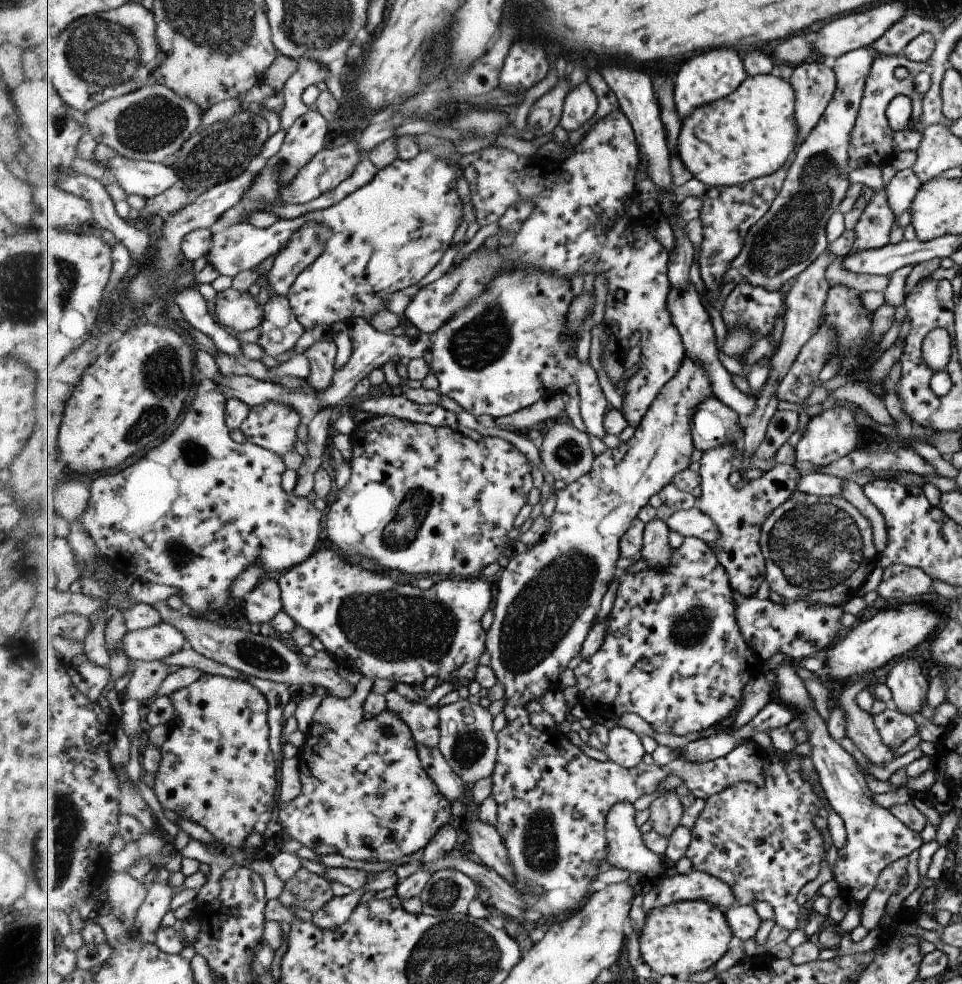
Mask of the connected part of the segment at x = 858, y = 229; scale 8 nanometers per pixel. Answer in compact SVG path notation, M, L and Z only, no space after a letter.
M891 165L881 168L883 188L879 192L874 192L869 203L863 208L854 225L855 238L853 238L853 244L848 254L881 248L888 243L889 232L893 222L896 222L896 218L885 202L884 188L895 173L895 168Z

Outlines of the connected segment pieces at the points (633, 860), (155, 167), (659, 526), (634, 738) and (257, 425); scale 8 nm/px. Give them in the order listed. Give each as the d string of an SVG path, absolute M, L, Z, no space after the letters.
M619 802L608 814L608 857L606 861L615 868L628 872L640 872L643 878L654 877L668 868L664 857L655 854L644 841L644 833L636 821L635 806L630 802Z
M121 155L115 156L107 167L127 194L139 194L145 198L155 198L181 180L174 167L151 161L134 161Z
M656 517L646 523L642 558L648 564L648 568L661 570L663 566L669 566L674 550L669 544L671 531L667 521L663 522Z
M615 727L609 731L605 752L613 762L628 769L639 766L645 756L641 735L622 727Z
M267 402L251 408L241 428L247 443L253 443L281 456L295 450L301 414L285 402Z

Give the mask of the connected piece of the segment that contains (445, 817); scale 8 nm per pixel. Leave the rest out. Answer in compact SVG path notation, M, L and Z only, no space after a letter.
M362 676L356 685L355 694L351 698L335 698L334 696L325 697L321 706L317 708L317 712L313 718L312 731L305 735L305 741L297 752L297 757L300 764L301 782L303 788L301 794L291 800L291 802L282 802L278 804L278 818L281 826L286 831L286 834L291 839L296 839L304 846L310 848L316 854L342 854L347 858L361 862L380 862L380 863L397 863L405 856L413 856L421 850L425 850L427 846L432 844L433 838L440 833L441 828L445 824L450 824L453 820L452 802L441 792L437 783L429 776L425 770L424 763L421 762L419 752L417 752L417 744L409 725L395 711L384 710L377 716L372 716L370 719L363 719L363 704L367 700L367 696L373 690L374 679L368 676Z

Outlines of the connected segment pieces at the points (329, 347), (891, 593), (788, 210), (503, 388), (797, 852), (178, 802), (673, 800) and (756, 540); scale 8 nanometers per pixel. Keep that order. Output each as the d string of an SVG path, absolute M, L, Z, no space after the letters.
M329 339L327 342L317 342L304 353L311 362L311 376L307 379L308 385L317 392L329 390L336 372L337 343L333 339Z
M897 563L882 569L875 591L881 598L915 598L932 590L931 581L921 569Z
M861 47L857 50L842 54L835 58L833 76L835 76L835 90L829 100L828 105L817 124L813 126L811 132L807 134L805 142L798 147L793 164L785 180L779 196L773 202L771 210L749 230L745 238L745 248L741 254L735 258L731 268L725 274L725 283L734 282L735 285L741 282L749 282L753 286L763 286L767 290L781 290L786 282L795 280L813 261L819 259L819 252L825 248L825 234L823 228L827 228L829 217L836 211L841 199L845 196L845 190L849 186L847 182L847 144L849 144L849 132L853 128L857 109L863 96L864 82L868 78L869 66L877 56L875 50L869 47Z
M535 266L535 268L533 268L533 269L532 269L532 270L515 270L515 272L505 272L505 274L499 274L499 276L497 276L497 278L493 278L493 281L492 281L492 282L491 282L491 284L489 284L489 286L487 286L487 290L485 290L485 293L483 293L483 294L481 294L481 296L480 296L480 297L479 297L479 298L477 298L477 299L476 299L476 300L474 300L474 301L473 301L473 302L472 302L472 305L471 305L471 306L469 306L469 308L465 308L465 310L463 310L463 312L461 312L461 313L459 313L459 314L457 314L457 316L455 316L455 318L451 318L451 320L449 320L449 322L447 322L447 324L444 324L444 326L443 326L443 327L441 327L441 328L440 328L440 329L439 329L439 330L437 330L437 332L435 332L435 333L434 333L434 334L433 334L433 337L434 337L434 343L433 343L433 346L432 346L432 348L431 348L431 350L430 350L430 352L431 352L431 356L432 356L432 363L431 363L431 364L430 364L430 367L431 367L431 370L432 370L432 372L433 372L433 373L434 373L434 375L435 375L435 377L436 377L436 378L437 378L437 379L438 379L438 382L439 382L439 387L438 387L438 389L437 389L437 390L438 390L438 391L439 391L439 392L440 392L440 393L441 393L441 394L442 394L442 395L443 395L443 396L447 396L447 397L449 397L449 398L451 398L451 399L453 399L453 400L454 400L454 401L455 401L455 402L456 402L456 403L457 403L457 404L458 404L458 405L459 405L459 406L461 406L461 407L462 407L462 408L463 408L463 409L464 409L464 410L466 410L466 411L468 411L468 412L469 412L469 413L472 413L472 414L473 414L473 415L474 415L474 416L475 416L475 417L476 417L476 418L478 418L478 417L479 417L479 416L481 416L481 415L485 415L485 414L487 414L487 416L493 416L493 418L494 418L494 419L497 419L497 418L501 418L501 417L508 417L508 416L509 416L509 415L512 415L512 414L515 414L515 413L516 413L516 412L519 412L519 411L520 411L520 410L523 410L523 409L524 409L524 408L527 408L527 407L530 407L530 406L533 406L533 404L535 404L535 403L536 403L536 402L539 402L539 401L540 401L540 400L541 400L541 399L545 399L545 398L546 398L546 397L547 397L547 396L551 396L551 397L552 397L552 396L553 396L553 395L556 395L556 394L557 394L557 392L559 392L559 389L563 389L563 388L565 388L565 386L567 386L567 385L569 385L569 384L574 384L574 385L575 385L575 386L577 386L577 388L578 388L578 394L579 394L579 395L580 395L580 416L581 416L581 417L582 417L582 418L583 418L583 421L584 421L584 426L585 426L585 427L586 427L586 432L587 432L587 433L588 433L588 435L589 435L589 436L597 436L597 438L600 438L600 439L603 439L603 438L605 438L605 436L607 436L607 435L608 435L608 432L607 432L607 430L605 430L605 423L604 423L604 422L605 422L605 418L606 418L606 416L607 416L607 410L609 410L609 402L607 402L607 398L605 398L605 394L603 394L603 388L601 388L601 384L599 384L599 376L597 376L597 372L595 372L595 368L593 368L593 366L590 366L590 365L589 365L589 362L588 362L588 361L586 361L586 362L580 362L580 361L579 361L579 360L578 360L578 359L577 359L577 357L576 357L576 355L575 355L575 350L576 350L576 345L577 345L577 342L578 342L578 341L579 341L579 336L578 336L578 338L577 338L577 340L576 340L576 344L575 344L575 349L574 349L574 350L573 350L573 351L571 351L571 346L572 346L572 345L573 345L573 340L574 340L574 338L575 338L575 336L576 336L576 335L577 335L577 334L569 334L569 313L570 313L570 312L571 312L571 311L572 311L572 309L571 309L571 306L572 306L572 304L573 304L573 301L574 301L574 300L575 300L575 296L573 296L573 292L571 292L571 282L570 282L570 280L569 280L569 278L559 278L559 276L557 276L557 274L551 274L551 272L545 272L545 270L540 270L540 269L537 269L537 266Z
M773 746L769 750L763 750L762 755L766 778L764 787L759 788L753 782L739 782L707 798L705 807L692 828L693 840L686 857L691 860L692 871L708 872L731 886L739 905L754 905L762 901L770 904L774 912L774 923L792 931L803 923L799 916L801 910L797 904L797 894L801 892L805 882L817 876L823 854L821 834L811 824L813 814L821 806L821 800L813 792L811 784L805 782L801 755L785 754Z
M204 673L195 684L171 694L171 700L175 704L175 716L167 723L168 734L161 746L162 760L155 773L154 794L163 809L205 826L224 849L244 849L259 818L273 807L279 786L276 756L270 742L267 700L245 680L211 673Z
M674 789L661 793L649 806L651 810L650 820L653 829L665 838L671 835L681 824L681 816L685 812L681 797L677 796Z
M727 444L699 454L702 493L696 499L696 506L717 522L721 538L710 546L716 551L721 564L728 570L732 588L739 597L757 597L762 595L767 587L766 562L760 545L763 524L776 508L783 506L793 496L803 474L795 464L779 464L759 479L748 481L743 488L737 488L729 482L733 466L737 464L733 459L735 454L737 454L735 444Z

